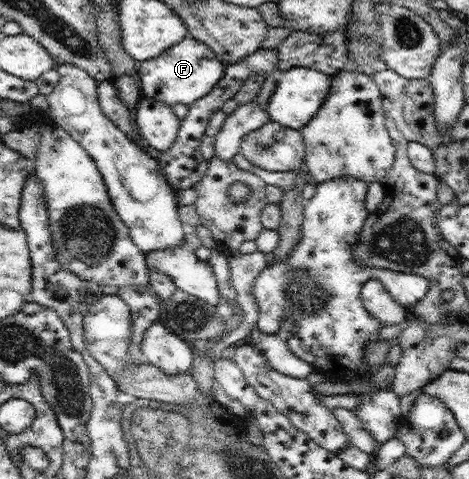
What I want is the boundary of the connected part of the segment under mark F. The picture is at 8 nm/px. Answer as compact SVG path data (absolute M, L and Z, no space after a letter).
M188 33L161 55L140 62L137 67L137 79L143 97L153 97L171 106L176 103L189 106L195 100L205 97L224 74L223 62L211 48L197 41L192 33Z

